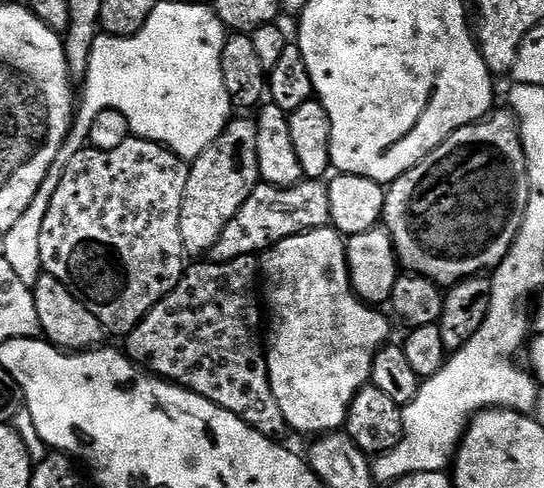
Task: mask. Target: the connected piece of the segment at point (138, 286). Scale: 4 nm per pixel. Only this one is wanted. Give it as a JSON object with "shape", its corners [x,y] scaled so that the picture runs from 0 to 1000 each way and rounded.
{"shape":[[[237,277],[222,301],[186,309],[158,301],[129,326],[97,398],[75,467],[77,557],[105,572],[189,664],[199,684],[243,682],[259,654],[325,588],[340,557],[333,498],[333,416],[346,332],[314,305]]]}

